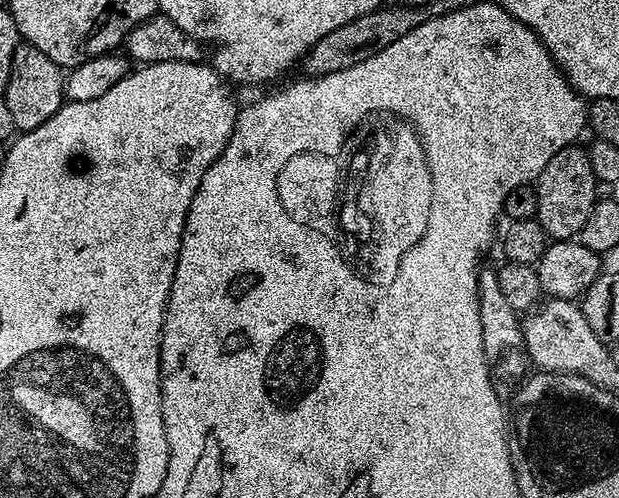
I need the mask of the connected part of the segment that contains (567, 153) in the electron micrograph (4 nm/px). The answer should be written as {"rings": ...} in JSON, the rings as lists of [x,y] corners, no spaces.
{"rings":[[[572,145],[554,152],[551,159],[539,171],[539,180],[533,183],[537,207],[535,218],[538,219],[552,240],[574,240],[579,234],[581,225],[585,225],[589,217],[589,209],[593,209],[597,198],[597,180],[593,173],[593,165],[589,161],[586,150],[579,145]]]}

